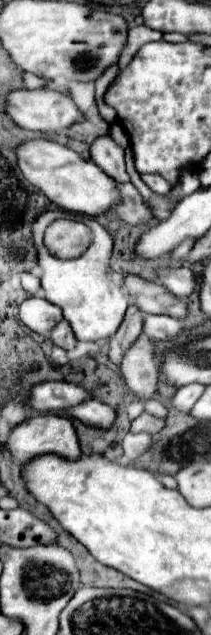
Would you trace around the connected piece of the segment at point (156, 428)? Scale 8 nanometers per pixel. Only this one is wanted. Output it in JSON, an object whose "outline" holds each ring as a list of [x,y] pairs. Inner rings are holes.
{"outline":[[[142,412],[142,414],[132,422],[130,432],[148,432],[148,434],[158,434],[162,428],[164,428],[164,420],[162,420],[162,418],[156,418],[156,416],[148,414],[148,412]]]}

